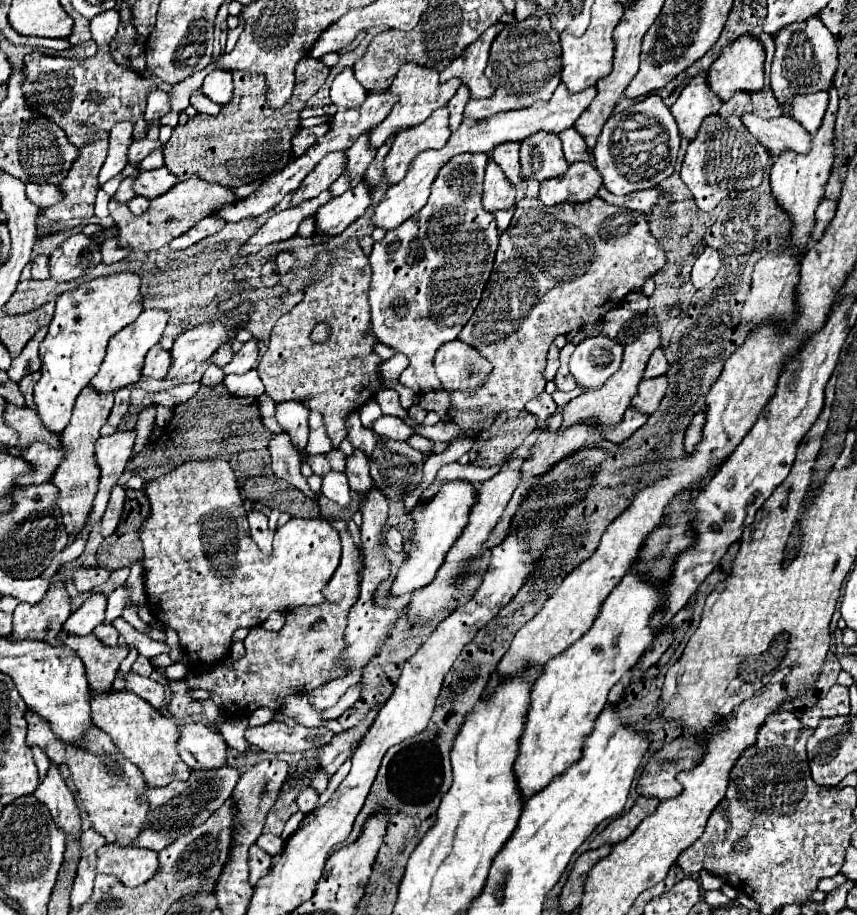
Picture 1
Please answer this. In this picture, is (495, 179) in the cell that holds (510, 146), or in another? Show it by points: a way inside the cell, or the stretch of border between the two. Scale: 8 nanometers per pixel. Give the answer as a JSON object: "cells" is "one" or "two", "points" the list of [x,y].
{"cells":"two","points":[[491,158],[499,165],[499,168],[502,169],[504,175],[511,181],[511,184],[515,186]]}

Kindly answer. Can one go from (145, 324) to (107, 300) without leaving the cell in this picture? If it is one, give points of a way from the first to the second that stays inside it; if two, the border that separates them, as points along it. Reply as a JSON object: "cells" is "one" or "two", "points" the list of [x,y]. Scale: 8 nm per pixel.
{"cells":"two","points":[[90,384],[90,381],[98,374],[102,361],[104,361],[110,339],[124,327],[134,323],[145,309]]}

